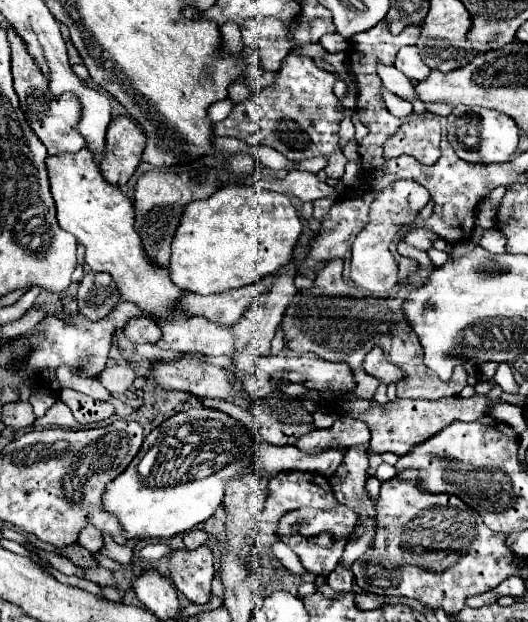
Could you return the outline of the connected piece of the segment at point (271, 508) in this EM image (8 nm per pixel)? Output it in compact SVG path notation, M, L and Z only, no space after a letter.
M282 472L282 474L276 474L268 482L266 504L264 504L264 510L260 514L260 522L258 522L258 540L256 540L256 544L260 544L260 548L262 548L260 552L268 552L270 544L276 540L278 520L288 510L302 508L302 506L332 508L334 504L336 504L336 498L332 494L332 486L330 486L330 482L324 476L320 476L320 474L300 474L300 472Z

